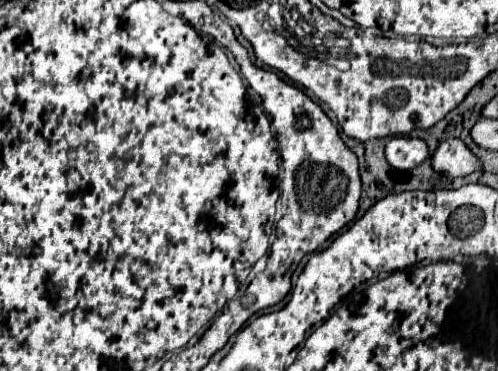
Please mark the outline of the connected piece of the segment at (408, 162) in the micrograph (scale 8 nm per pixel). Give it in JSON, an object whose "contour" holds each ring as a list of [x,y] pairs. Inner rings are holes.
{"contour":[[[394,136],[386,144],[386,158],[396,170],[412,170],[430,156],[428,146],[420,138]]]}

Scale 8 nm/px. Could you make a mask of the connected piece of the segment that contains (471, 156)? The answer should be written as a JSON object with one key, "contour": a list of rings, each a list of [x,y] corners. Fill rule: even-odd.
{"contour":[[[458,138],[442,140],[432,154],[432,168],[446,176],[468,176],[482,168],[480,158]]]}

